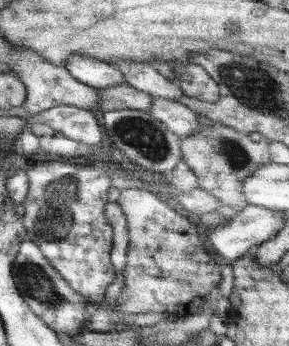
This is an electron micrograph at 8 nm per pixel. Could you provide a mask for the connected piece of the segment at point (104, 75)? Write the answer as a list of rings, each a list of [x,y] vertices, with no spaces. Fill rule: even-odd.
[[[74,55],[72,59],[68,59],[65,67],[73,74],[73,77],[77,78],[77,81],[85,82],[85,85],[97,89],[128,83],[125,74],[117,66],[95,58]]]

